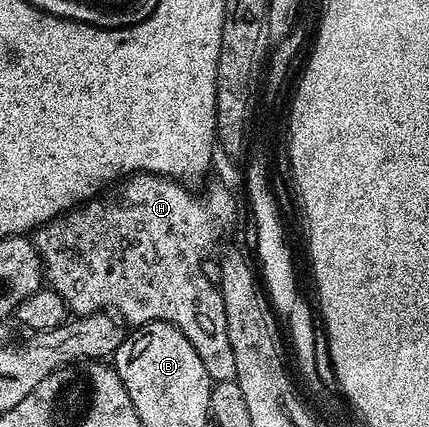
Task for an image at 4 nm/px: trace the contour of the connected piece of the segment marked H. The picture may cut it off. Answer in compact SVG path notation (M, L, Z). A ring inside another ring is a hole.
M132 174L128 178L123 178L117 184L105 189L102 193L90 198L81 206L76 206L72 210L66 211L60 218L54 218L50 222L44 223L33 231L32 241L38 255L42 261L45 281L49 289L55 290L64 300L67 311L71 315L79 316L85 314L113 312L127 327L133 328L143 326L149 322L167 322L180 332L196 348L196 356L204 363L204 368L208 368L208 376L211 383L216 382L233 382L236 376L236 355L232 352L232 343L228 340L228 316L224 316L224 300L222 293L219 292L217 285L208 275L202 271L202 258L206 258L214 250L214 245L218 242L218 237L222 234L222 229L230 222L230 217L234 214L235 195L230 194L219 184L212 185L207 192L206 198L201 198L198 194L193 194L189 185L183 184L172 178L162 178L159 174Z

